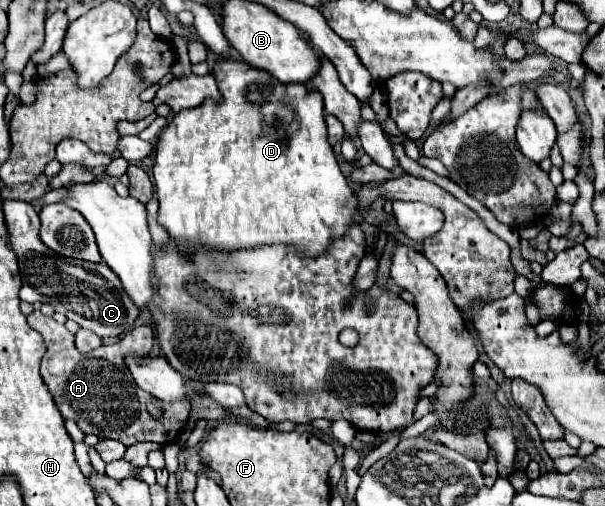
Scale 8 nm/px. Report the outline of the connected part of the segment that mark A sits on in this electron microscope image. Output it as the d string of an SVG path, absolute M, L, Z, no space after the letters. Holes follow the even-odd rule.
M35 310L27 318L29 326L37 330L45 338L47 352L41 362L41 376L61 412L63 418L71 418L85 434L95 434L99 438L119 440L127 448L137 442L157 442L166 445L179 438L181 428L187 426L189 404L187 402L173 402L163 406L163 418L153 420L147 412L147 402L157 402L153 396L149 398L147 392L141 388L137 390L135 380L129 376L125 368L125 352L147 354L155 342L153 330L149 326L137 326L133 332L125 334L113 346L101 346L91 350L89 354L79 354L73 344L73 334L51 316L43 316ZM119 388L119 390L117 390Z

